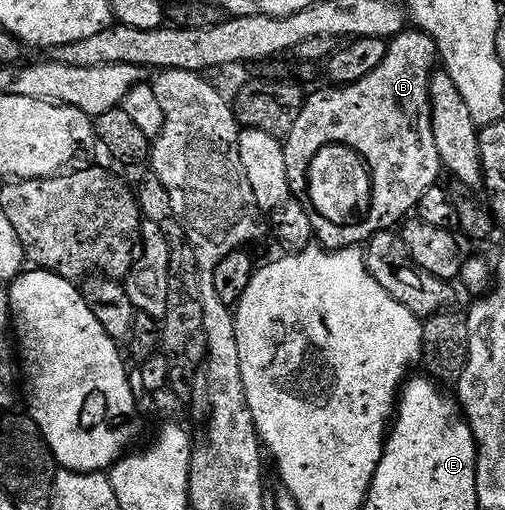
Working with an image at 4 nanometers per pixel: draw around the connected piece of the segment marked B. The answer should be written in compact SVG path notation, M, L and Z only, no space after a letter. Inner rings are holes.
M407 28L389 43L386 58L380 64L380 68L376 68L376 72L368 72L368 76L364 76L364 80L360 80L351 86L334 86L333 88L329 88L330 90L318 90L315 94L311 93L309 97L307 97L304 108L300 112L300 116L296 116L296 125L292 127L292 132L290 134L292 136L296 136L296 134L298 134L298 136L318 136L320 142L304 142L304 158L302 158L302 162L300 162L300 158L298 158L298 162L294 162L294 168L288 166L288 184L290 185L291 195L300 203L304 208L304 212L308 214L308 219L311 220L313 237L317 239L318 242L319 240L322 241L323 243L319 243L321 243L327 251L348 250L361 247L363 244L369 242L371 236L378 233L379 230L394 228L394 225L397 227L403 219L413 215L415 211L417 211L418 202L424 196L424 192L428 192L428 188L439 185L441 178L438 177L443 177L444 171L442 168L442 161L440 160L440 152L436 152L436 136L432 136L432 104L430 103L430 76L435 73L439 62L438 45L426 34L423 34L421 30L417 28ZM332 140L334 140L334 142L340 142L342 148L352 148L359 152L367 152L366 150L370 150L370 158L368 154L368 166L367 163L363 161L361 164L344 164L344 166L340 168L340 166L336 164L336 158L334 158L334 162L330 160L330 166L322 166L320 172L318 172L318 170L314 168L316 164L312 164L312 162L314 162L312 154L314 154L322 144L332 142ZM332 168L334 168L334 172L338 172L338 170L344 172L346 178L342 178L342 176L328 178L328 170L332 170Z

